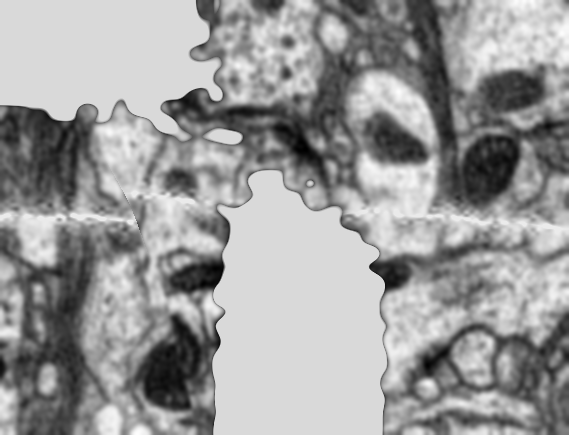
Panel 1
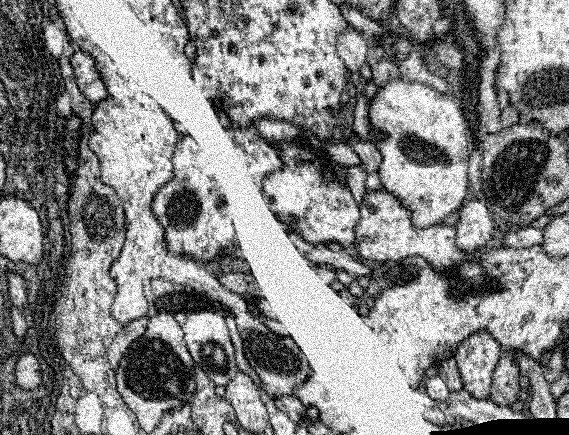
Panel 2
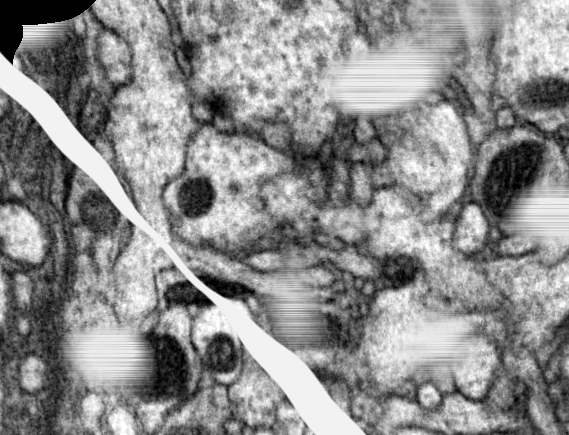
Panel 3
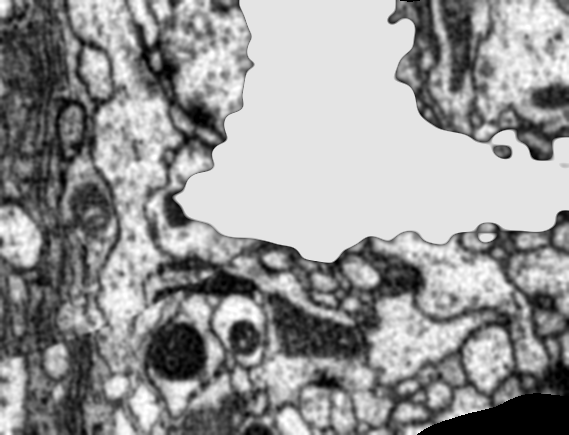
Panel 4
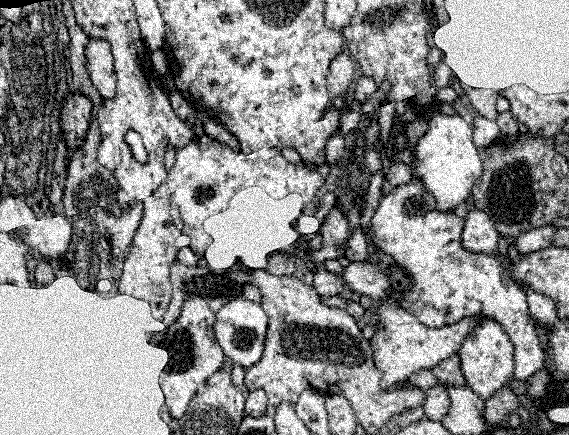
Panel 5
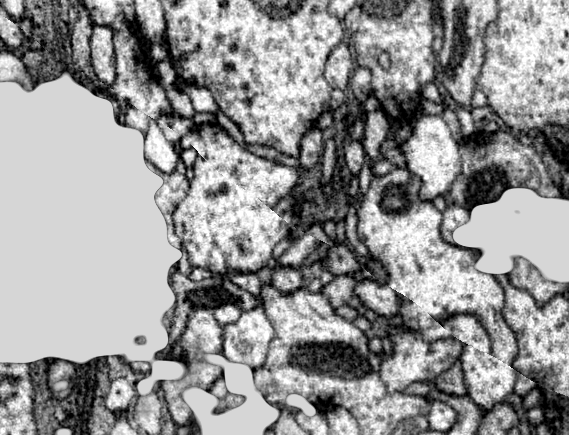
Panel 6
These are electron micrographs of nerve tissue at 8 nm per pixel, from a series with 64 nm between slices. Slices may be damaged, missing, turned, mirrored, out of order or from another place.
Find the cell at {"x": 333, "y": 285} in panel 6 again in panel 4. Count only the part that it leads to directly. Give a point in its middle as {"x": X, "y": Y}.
{"x": 324, "y": 283}

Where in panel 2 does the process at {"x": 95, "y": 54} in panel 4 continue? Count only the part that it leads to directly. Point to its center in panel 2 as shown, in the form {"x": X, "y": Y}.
{"x": 86, "y": 79}

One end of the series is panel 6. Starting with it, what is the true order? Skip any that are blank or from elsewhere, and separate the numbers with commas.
6, 5, 4, 3, 2, 1

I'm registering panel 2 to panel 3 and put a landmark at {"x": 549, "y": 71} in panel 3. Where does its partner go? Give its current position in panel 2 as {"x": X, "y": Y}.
{"x": 562, "y": 62}

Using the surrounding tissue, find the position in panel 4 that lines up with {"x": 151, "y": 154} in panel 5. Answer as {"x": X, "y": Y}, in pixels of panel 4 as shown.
{"x": 148, "y": 158}

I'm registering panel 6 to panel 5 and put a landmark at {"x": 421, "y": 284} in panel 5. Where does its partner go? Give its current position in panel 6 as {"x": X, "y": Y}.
{"x": 397, "y": 280}

